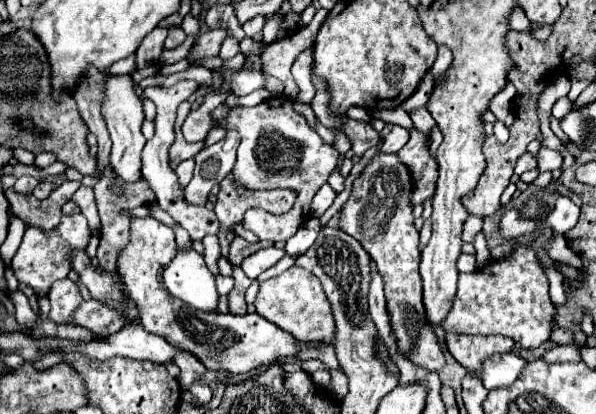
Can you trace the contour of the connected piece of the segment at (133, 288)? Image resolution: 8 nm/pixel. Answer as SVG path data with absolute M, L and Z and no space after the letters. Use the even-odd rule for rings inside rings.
M150 216L130 220L130 240L120 250L120 256L116 260L116 272L124 282L128 298L136 304L140 314L140 326L146 332L158 334L172 346L194 354L208 370L226 370L230 374L240 374L264 364L272 364L278 356L296 356L298 360L316 358L324 362L330 370L342 370L332 346L320 342L318 348L296 350L296 340L292 338L292 334L284 334L278 326L272 326L266 318L262 318L256 312L244 316L204 314L202 310L194 310L178 298L172 298L172 294L168 294L160 278L164 266L172 260L172 254L176 254L176 240L172 228L160 224ZM188 310L190 326L180 326L188 324Z

